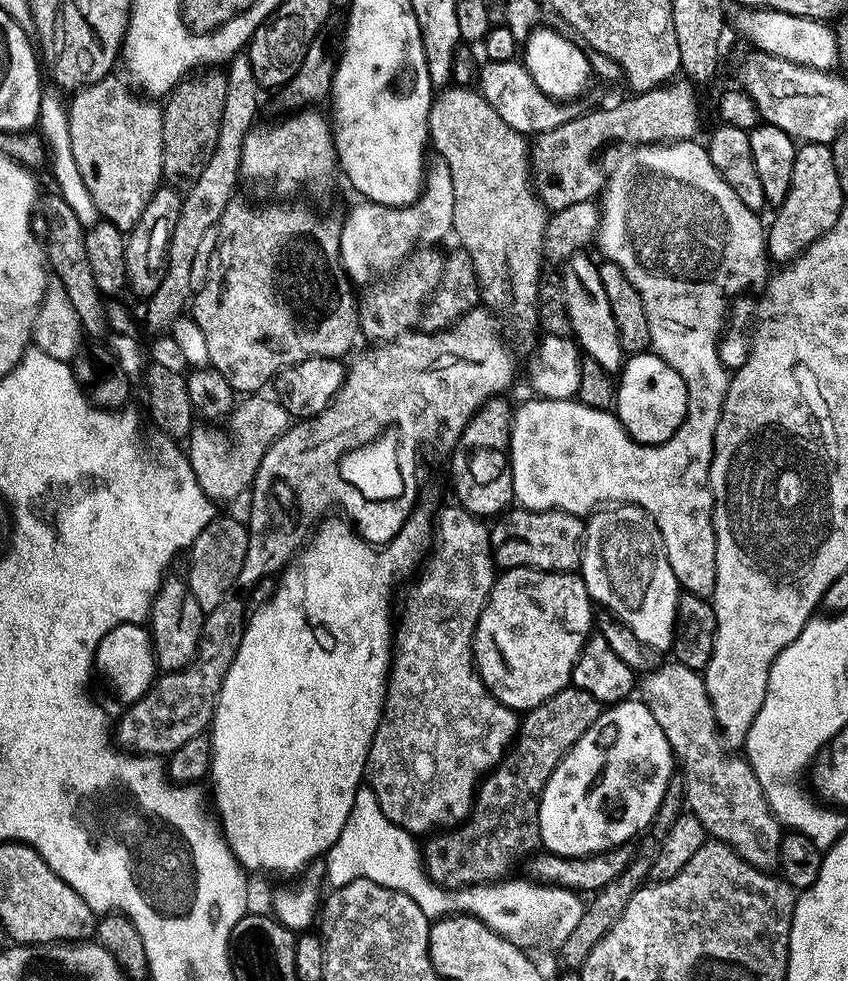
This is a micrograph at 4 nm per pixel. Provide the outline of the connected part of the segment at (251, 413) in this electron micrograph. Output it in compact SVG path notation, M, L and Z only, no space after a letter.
M266 394L247 395L241 399L243 400L241 403L239 401L231 409L226 420L232 440L232 446L228 452L220 454L219 450L212 446L212 436L204 430L203 423L195 423L186 437L187 462L194 470L199 488L214 502L232 500L251 487L266 450L288 429L288 425L292 422L288 411L275 397L268 398L264 395Z

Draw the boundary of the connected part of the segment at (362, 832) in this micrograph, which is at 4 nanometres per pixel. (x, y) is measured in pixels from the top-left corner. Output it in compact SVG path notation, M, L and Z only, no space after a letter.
M362 786L355 794L346 826L325 855L325 881L329 881L332 888L341 888L356 880L377 882L413 898L429 920L443 919L449 915L472 916L499 936L508 938L508 932L516 932L516 920L520 920L520 878L506 878L495 884L444 889L429 878L423 867L421 847L418 844L416 846L414 840L411 833L389 822L378 806L376 795L370 788Z

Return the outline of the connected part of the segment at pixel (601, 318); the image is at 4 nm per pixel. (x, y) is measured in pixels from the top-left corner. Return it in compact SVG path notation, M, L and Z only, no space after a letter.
M577 254L569 258L564 268L565 272L562 272L570 332L582 349L583 355L591 363L599 366L601 372L605 374L616 374L621 371L626 353L624 347L620 345L618 326L614 322L610 298L607 297L598 264L586 255Z

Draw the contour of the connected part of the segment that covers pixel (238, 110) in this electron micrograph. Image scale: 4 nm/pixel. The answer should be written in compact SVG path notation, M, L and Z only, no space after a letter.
M237 54L227 61L225 106L222 107L221 124L218 126L216 147L208 153L204 169L196 183L183 193L180 201L180 216L171 221L170 239L166 245L166 273L164 279L151 293L148 304L148 320L158 330L171 329L172 324L181 315L184 303L193 295L192 275L196 272L196 259L200 256L200 247L208 236L208 231L220 223L226 206L233 203L232 190L240 173L240 155L242 142L252 125L257 121L256 111L260 108L262 86L256 80L247 55Z

